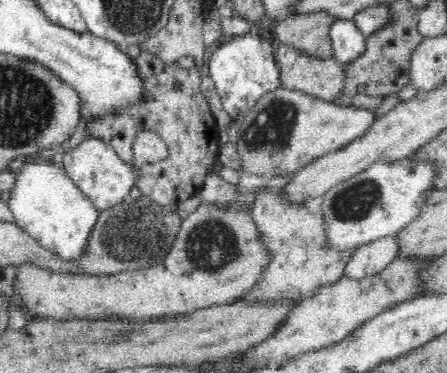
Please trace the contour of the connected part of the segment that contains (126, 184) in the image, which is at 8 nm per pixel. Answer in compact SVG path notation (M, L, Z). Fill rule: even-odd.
M87 138L78 146L62 153L62 158L63 167L98 212L124 202L123 200L130 194L130 190L135 184L138 165L135 163L134 168L126 166L118 158L115 150L103 140Z

